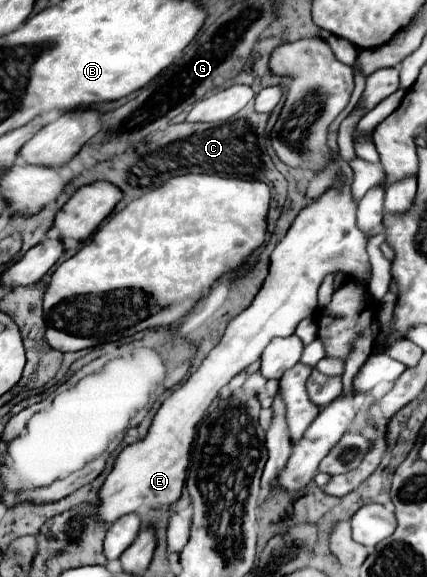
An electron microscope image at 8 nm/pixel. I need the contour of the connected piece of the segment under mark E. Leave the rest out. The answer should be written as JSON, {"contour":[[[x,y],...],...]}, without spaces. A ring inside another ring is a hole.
{"contour":[[[355,71],[354,82],[355,88],[349,105],[330,125],[327,140],[334,160],[340,163],[345,183],[341,187],[329,189],[319,199],[313,199],[309,205],[301,209],[301,213],[295,217],[283,241],[271,253],[269,275],[261,291],[249,305],[249,309],[245,309],[235,319],[231,319],[221,341],[209,351],[209,355],[203,359],[199,369],[187,381],[175,387],[175,391],[161,403],[161,407],[157,409],[151,421],[147,437],[133,445],[123,447],[123,451],[117,455],[111,473],[107,475],[107,479],[97,491],[97,499],[99,499],[97,521],[101,525],[111,527],[119,517],[127,513],[143,511],[143,509],[159,509],[179,499],[187,475],[189,451],[197,427],[207,417],[211,403],[215,401],[219,391],[225,385],[229,385],[229,381],[235,375],[243,373],[251,363],[255,363],[261,357],[263,349],[273,337],[293,335],[299,321],[315,313],[317,289],[325,279],[325,275],[333,271],[341,271],[345,275],[357,275],[357,277],[361,275],[367,281],[371,279],[371,265],[365,251],[367,237],[355,225],[357,199],[353,199],[351,195],[353,169],[340,159],[337,144],[339,125],[360,99],[366,78]]]}

